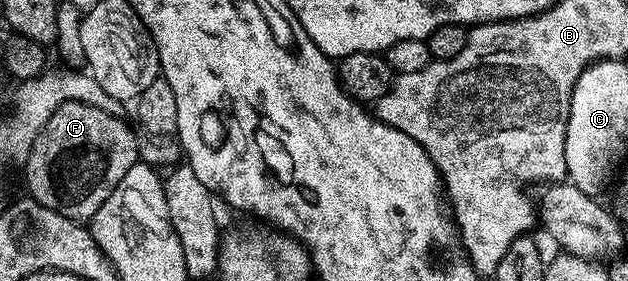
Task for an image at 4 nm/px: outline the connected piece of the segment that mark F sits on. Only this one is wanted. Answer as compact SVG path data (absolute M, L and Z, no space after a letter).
M70 101L59 105L59 109L55 109L55 113L51 113L47 125L43 125L43 129L37 132L32 143L28 144L27 147L29 156L25 159L25 187L29 190L26 191L28 198L39 201L39 205L47 205L47 209L55 209L55 213L59 213L71 221L82 225L88 224L92 220L94 213L99 209L99 205L103 205L103 201L107 201L107 197L111 197L111 193L117 188L119 181L123 181L123 176L127 173L127 169L131 169L139 162L139 155L137 155L137 135L124 123L125 121L124 118L112 115L103 109L92 107L86 103Z

